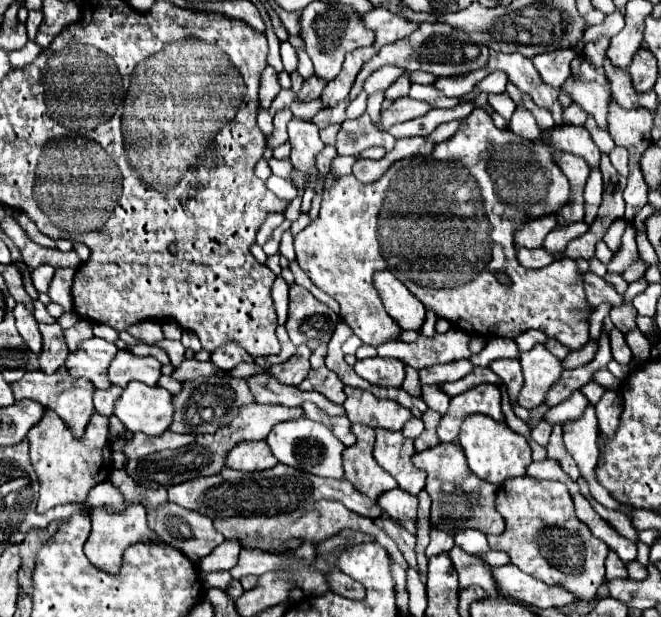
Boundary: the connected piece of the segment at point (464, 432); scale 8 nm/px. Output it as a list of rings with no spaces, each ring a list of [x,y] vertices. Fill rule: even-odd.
[[[470,415],[464,419],[458,435],[458,443],[464,447],[468,467],[484,481],[490,481],[494,485],[504,483],[504,479],[514,475],[524,475],[528,463],[532,463],[532,449],[528,441],[514,433],[506,423],[496,423],[494,419],[488,419],[488,415]]]

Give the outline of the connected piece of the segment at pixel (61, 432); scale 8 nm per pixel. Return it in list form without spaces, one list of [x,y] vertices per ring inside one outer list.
[[[46,411],[42,421],[28,431],[30,441],[30,461],[40,481],[38,513],[44,513],[56,505],[64,503],[86,503],[88,491],[108,479],[112,473],[112,449],[108,441],[108,417],[94,413],[82,439],[74,439],[68,425],[54,413]]]

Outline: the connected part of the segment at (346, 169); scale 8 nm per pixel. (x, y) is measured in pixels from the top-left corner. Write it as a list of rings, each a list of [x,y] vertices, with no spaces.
[[[338,155],[338,157],[332,161],[332,165],[330,165],[330,173],[332,173],[334,177],[350,175],[354,161],[356,161],[356,157],[342,157],[342,155]]]

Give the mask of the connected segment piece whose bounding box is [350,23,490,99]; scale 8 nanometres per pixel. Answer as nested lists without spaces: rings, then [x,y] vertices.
[[[422,23],[420,29],[416,29],[404,41],[384,45],[378,51],[378,55],[374,55],[364,65],[364,69],[360,71],[360,75],[356,77],[356,81],[352,85],[350,99],[356,99],[356,95],[362,91],[362,83],[366,81],[366,77],[384,65],[396,65],[406,71],[428,71],[428,73],[434,73],[436,77],[460,77],[460,75],[468,75],[472,71],[478,71],[480,67],[484,67],[484,63],[488,63],[488,55],[490,55],[490,49],[486,45],[464,43],[464,31],[460,31],[456,27],[450,27],[446,23]]]

